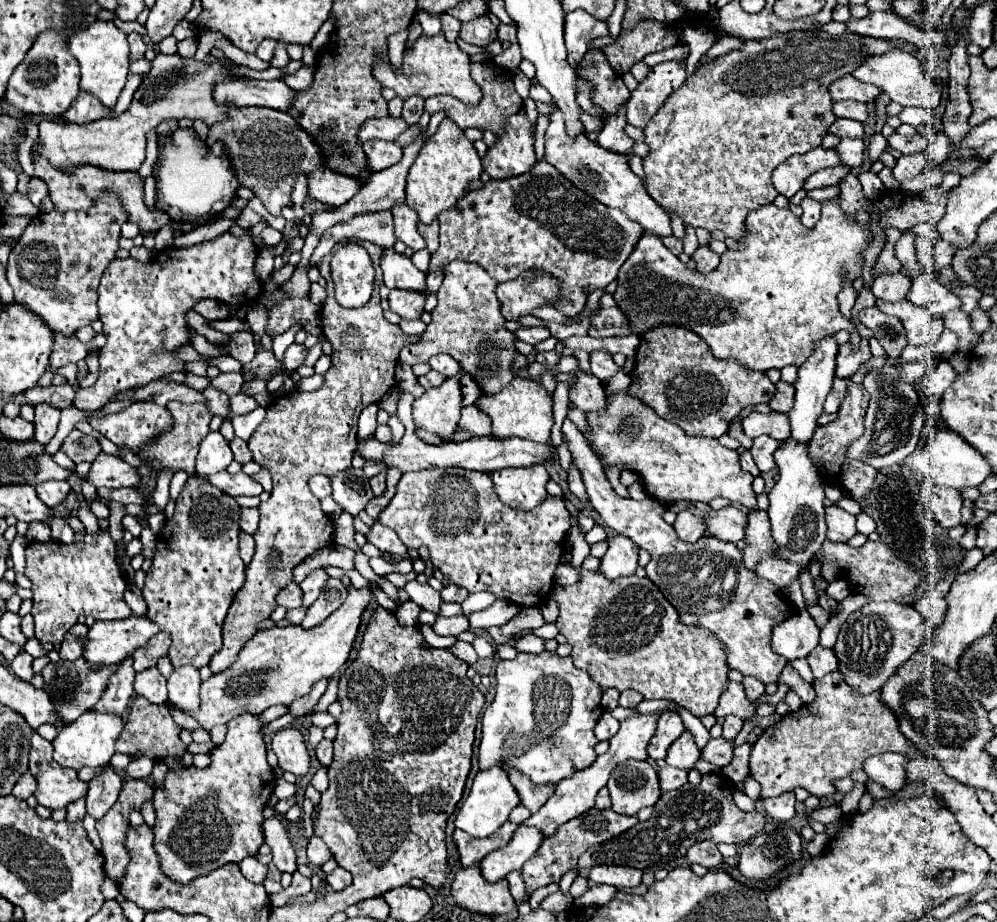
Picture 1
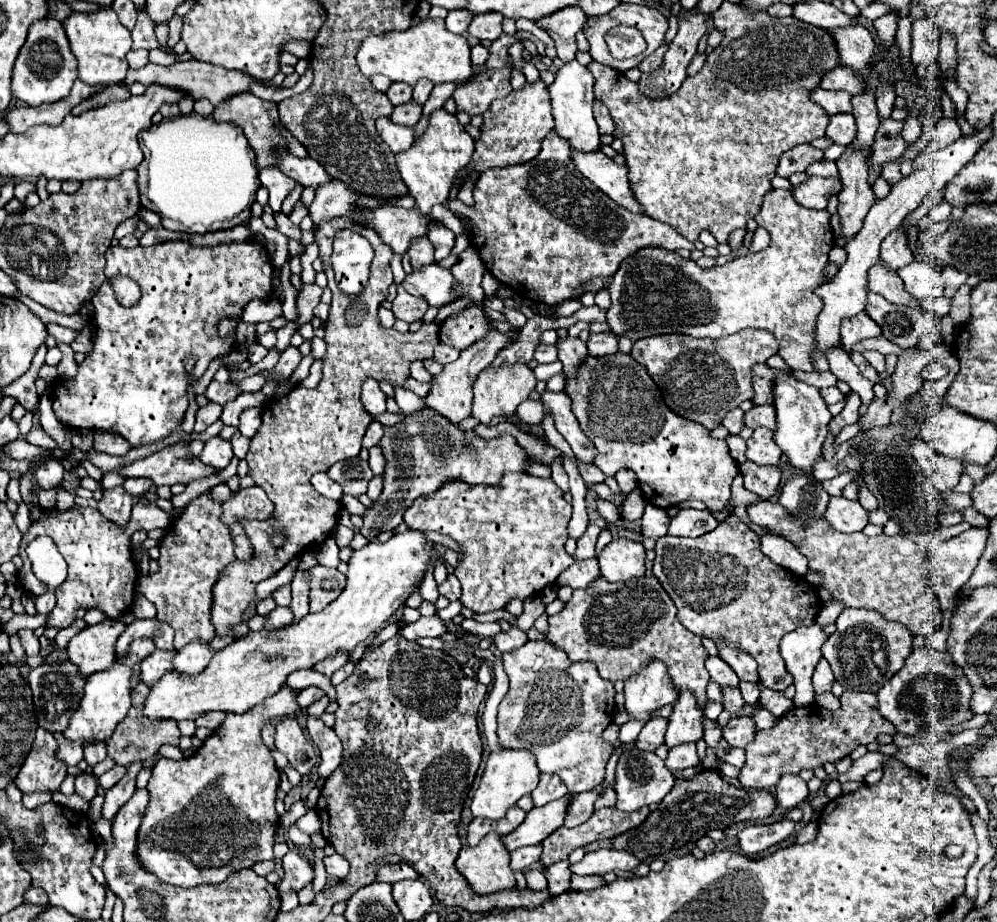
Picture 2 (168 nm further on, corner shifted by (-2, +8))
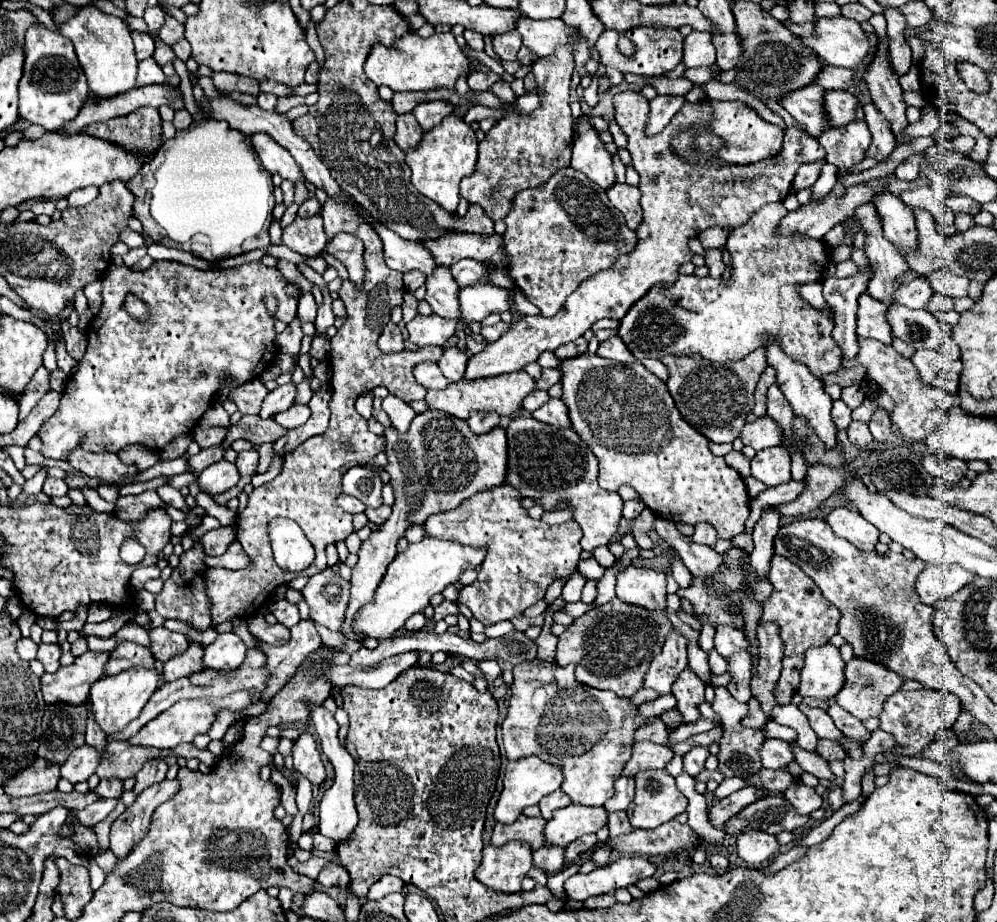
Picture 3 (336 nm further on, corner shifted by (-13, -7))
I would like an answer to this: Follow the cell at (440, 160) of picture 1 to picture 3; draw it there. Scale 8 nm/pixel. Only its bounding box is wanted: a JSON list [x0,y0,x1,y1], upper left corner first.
[405,116,477,212]

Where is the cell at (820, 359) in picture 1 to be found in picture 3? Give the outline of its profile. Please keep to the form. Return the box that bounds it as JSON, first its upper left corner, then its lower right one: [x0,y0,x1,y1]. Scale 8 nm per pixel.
[798,281,826,308]

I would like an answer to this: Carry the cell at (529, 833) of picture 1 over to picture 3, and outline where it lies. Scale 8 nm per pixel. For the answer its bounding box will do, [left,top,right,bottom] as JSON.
[545,804,607,846]

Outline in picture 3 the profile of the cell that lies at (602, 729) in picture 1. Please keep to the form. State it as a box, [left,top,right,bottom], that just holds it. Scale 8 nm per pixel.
[603,776,635,812]

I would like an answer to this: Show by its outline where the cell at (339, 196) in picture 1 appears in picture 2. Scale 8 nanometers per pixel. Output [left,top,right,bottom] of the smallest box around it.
[280,155,334,189]

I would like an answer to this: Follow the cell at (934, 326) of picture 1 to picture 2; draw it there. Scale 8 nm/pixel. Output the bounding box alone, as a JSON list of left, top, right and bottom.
[868,263,926,311]

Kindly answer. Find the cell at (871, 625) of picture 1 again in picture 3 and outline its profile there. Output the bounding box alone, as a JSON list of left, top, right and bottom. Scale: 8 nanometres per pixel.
[837,658,903,720]

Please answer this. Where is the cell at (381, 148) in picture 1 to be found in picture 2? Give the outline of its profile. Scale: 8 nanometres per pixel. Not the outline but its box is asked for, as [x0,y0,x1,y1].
[376,117,414,153]

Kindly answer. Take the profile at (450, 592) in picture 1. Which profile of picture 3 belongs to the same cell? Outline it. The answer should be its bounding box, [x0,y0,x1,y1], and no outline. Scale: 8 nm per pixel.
[433,600,459,622]

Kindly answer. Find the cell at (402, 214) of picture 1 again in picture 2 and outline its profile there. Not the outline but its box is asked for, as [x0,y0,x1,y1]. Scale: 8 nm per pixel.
[408,237,434,269]

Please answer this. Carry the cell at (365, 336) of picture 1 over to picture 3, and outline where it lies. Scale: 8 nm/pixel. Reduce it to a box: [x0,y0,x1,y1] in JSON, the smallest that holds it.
[205,200,443,624]

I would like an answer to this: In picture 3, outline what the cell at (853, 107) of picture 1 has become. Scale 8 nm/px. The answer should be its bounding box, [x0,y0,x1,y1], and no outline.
[779,84,829,138]

